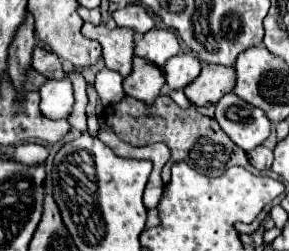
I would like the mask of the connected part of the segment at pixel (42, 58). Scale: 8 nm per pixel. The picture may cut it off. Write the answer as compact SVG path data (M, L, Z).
M33 47L33 69L49 79L63 79L65 77L59 57L45 51L43 47Z

